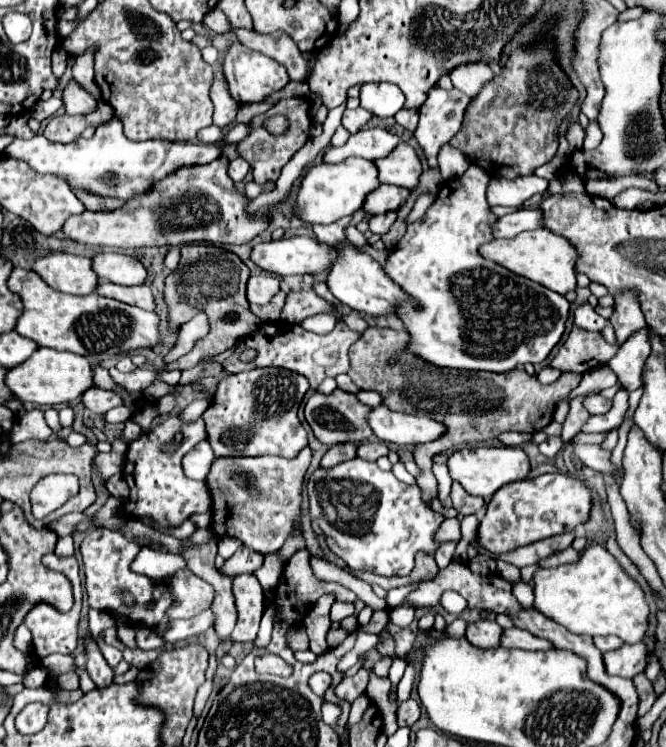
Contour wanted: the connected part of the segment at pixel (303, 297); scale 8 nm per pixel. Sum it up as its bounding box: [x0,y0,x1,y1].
[282,289,342,323]

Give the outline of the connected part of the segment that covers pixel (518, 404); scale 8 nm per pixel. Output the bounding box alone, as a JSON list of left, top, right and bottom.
[350,327,580,503]

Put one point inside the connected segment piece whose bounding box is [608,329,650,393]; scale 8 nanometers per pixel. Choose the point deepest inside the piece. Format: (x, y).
(628, 363)

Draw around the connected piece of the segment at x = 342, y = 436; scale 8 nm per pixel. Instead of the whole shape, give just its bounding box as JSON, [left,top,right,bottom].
[304,389,374,445]

